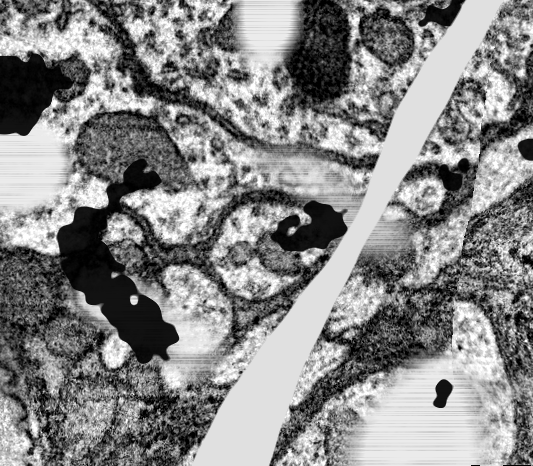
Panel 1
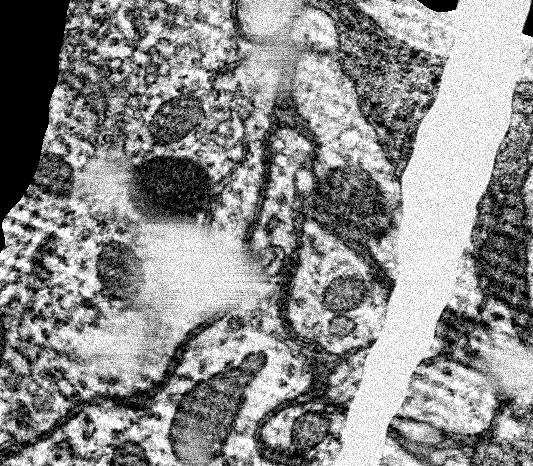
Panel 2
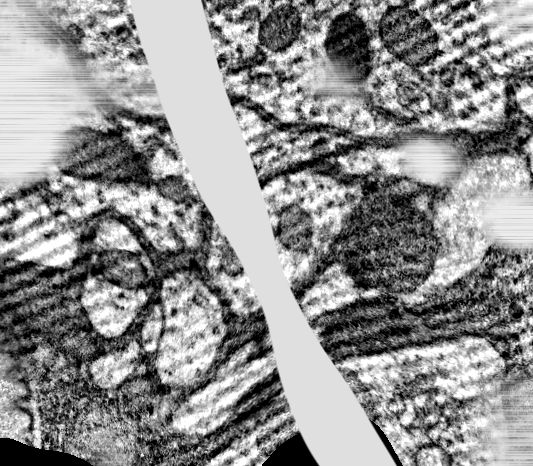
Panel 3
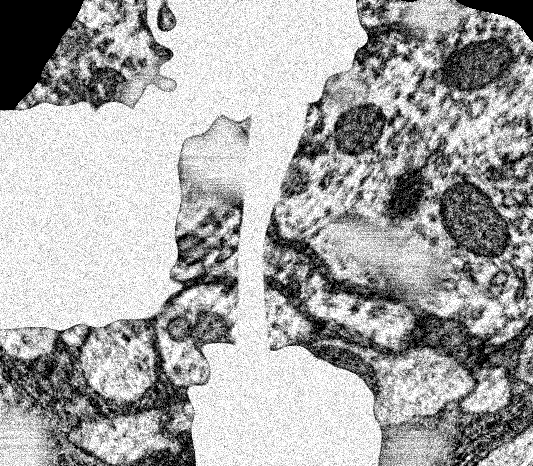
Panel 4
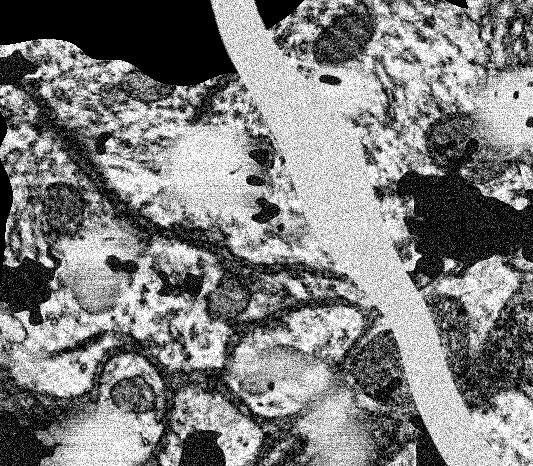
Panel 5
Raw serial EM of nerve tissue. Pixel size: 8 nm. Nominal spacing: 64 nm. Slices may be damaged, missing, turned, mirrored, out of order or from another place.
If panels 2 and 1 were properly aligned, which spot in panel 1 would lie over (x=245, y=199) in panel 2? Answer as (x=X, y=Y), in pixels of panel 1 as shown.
(x=333, y=138)

